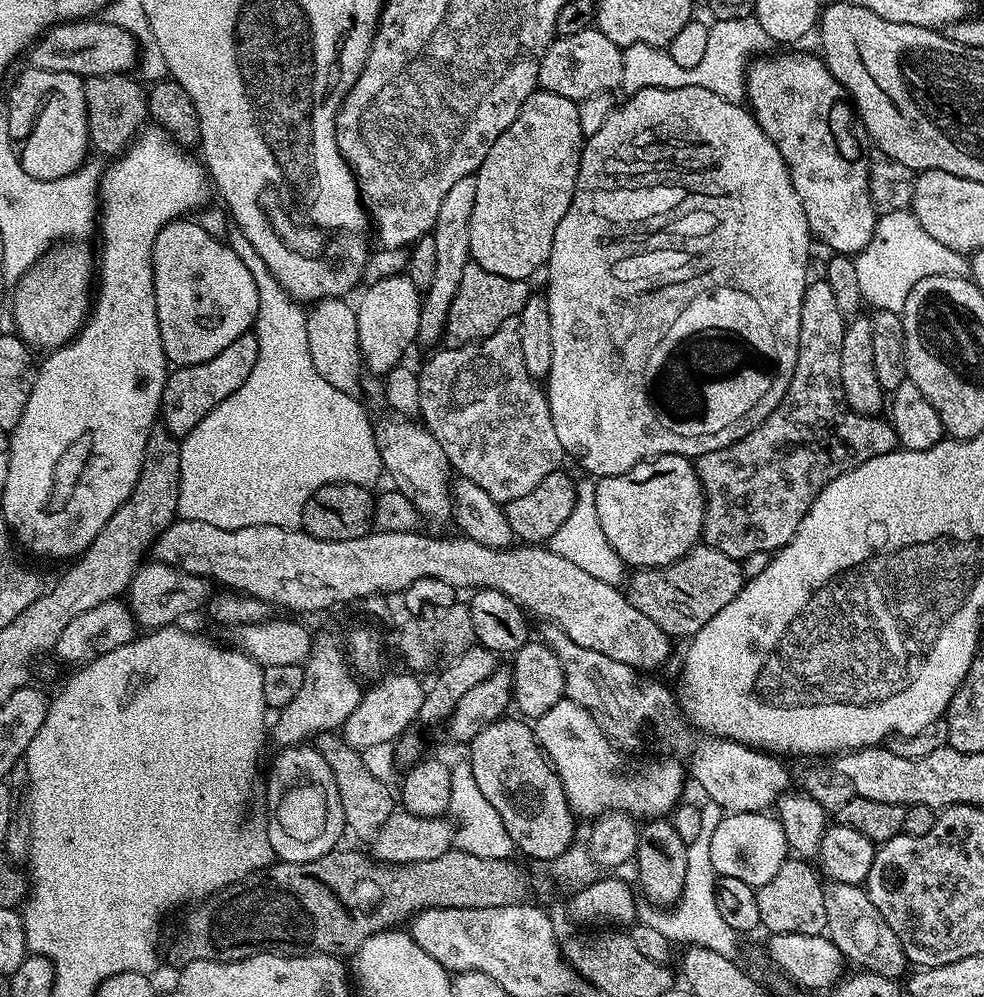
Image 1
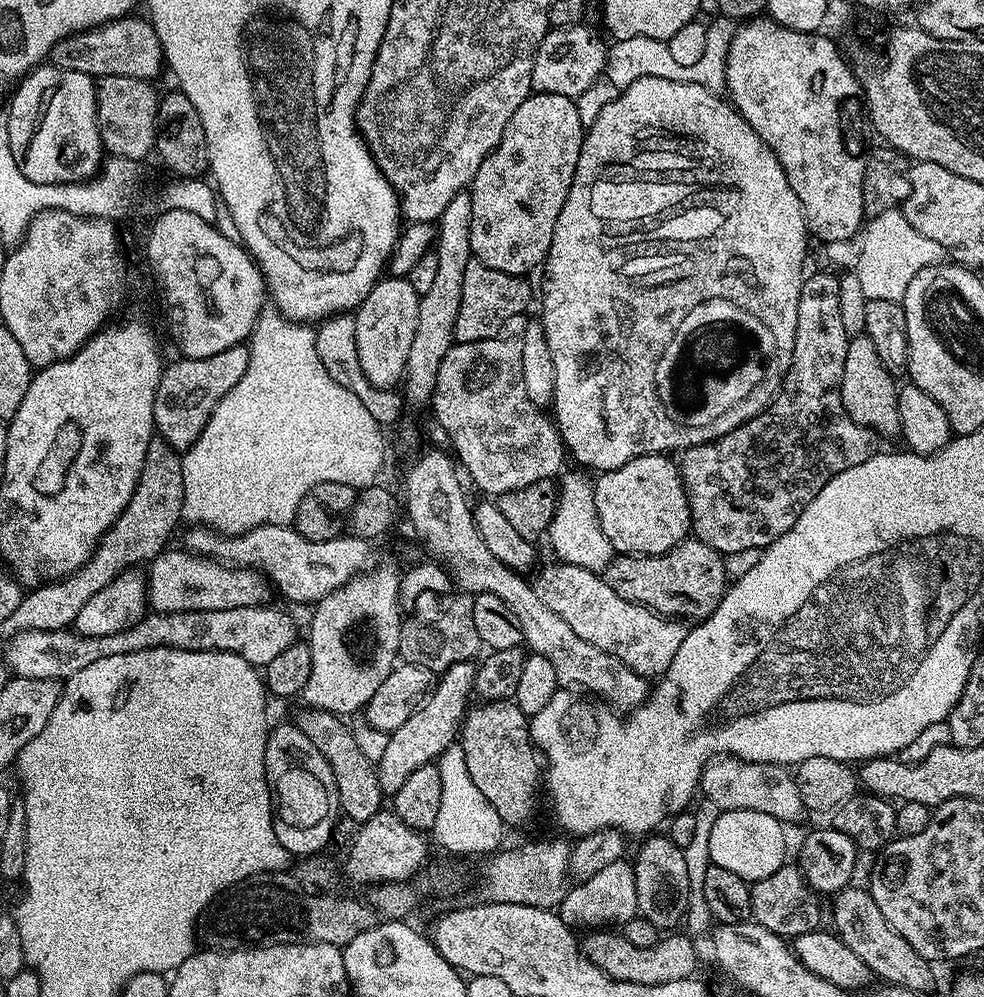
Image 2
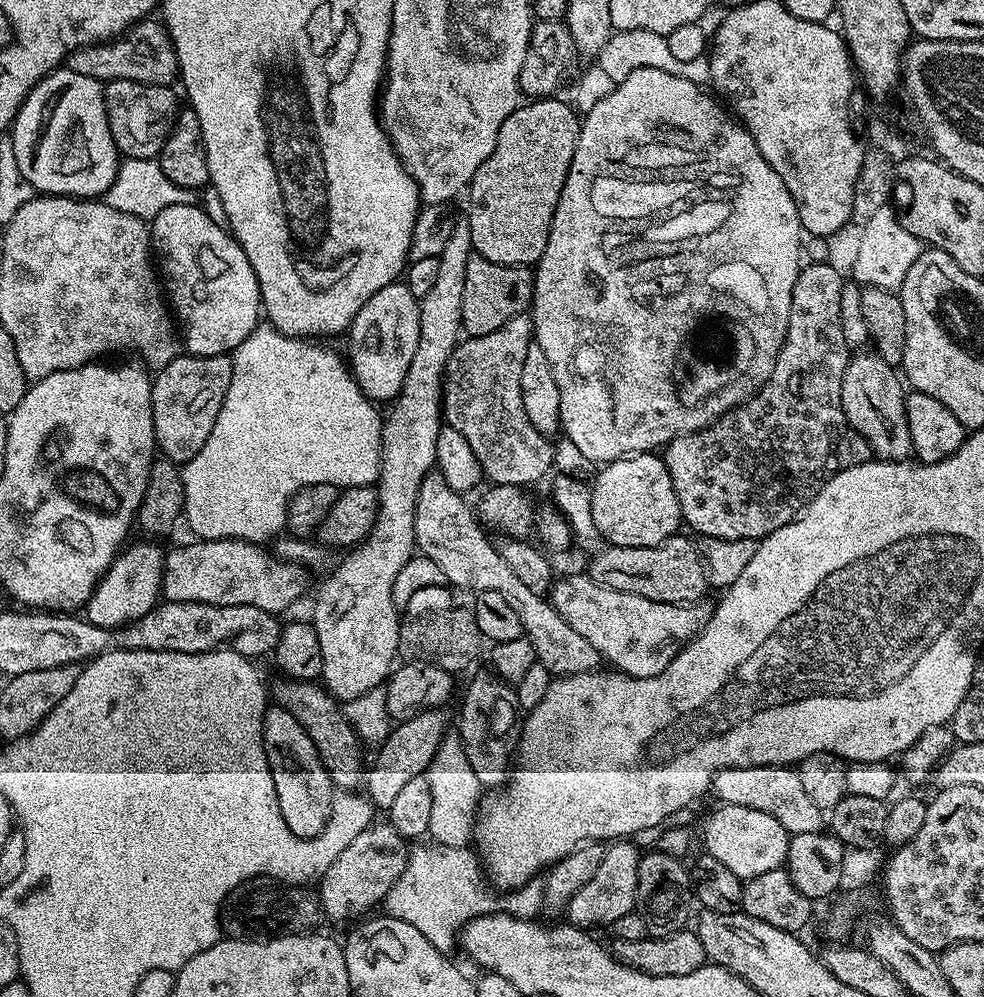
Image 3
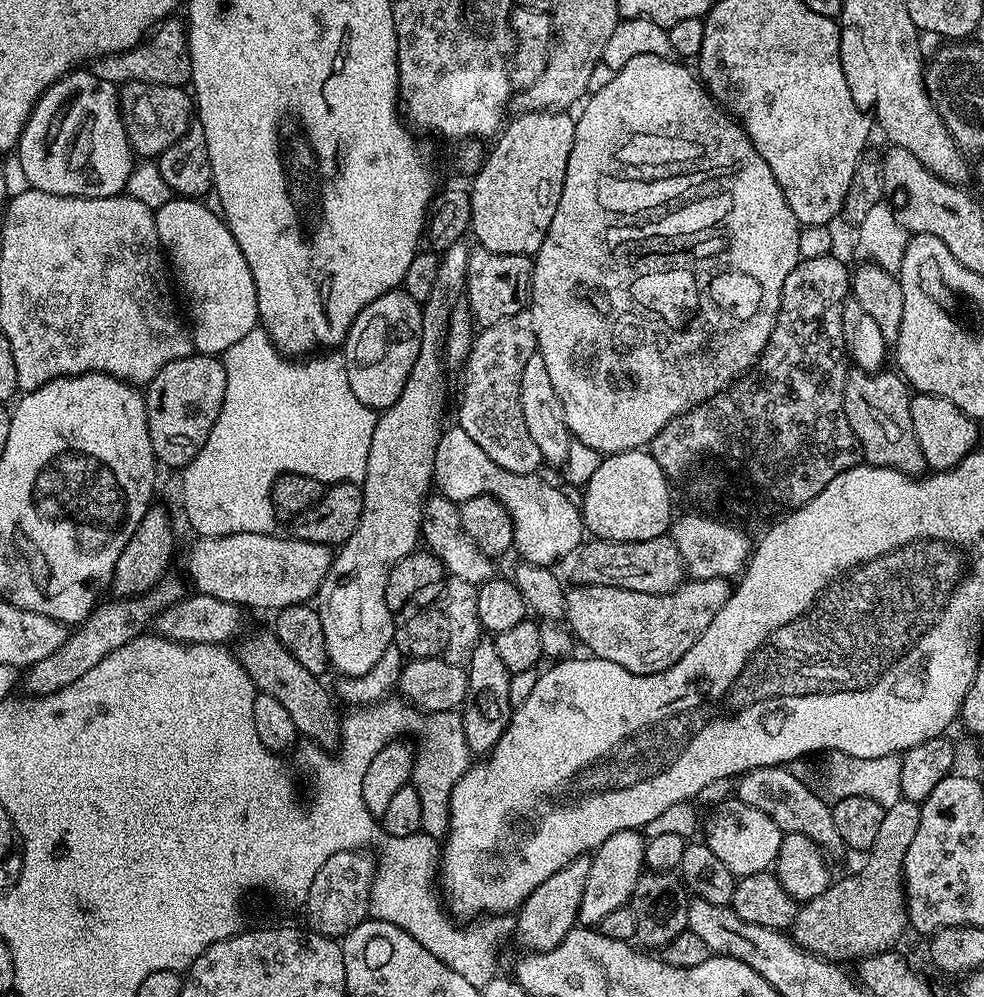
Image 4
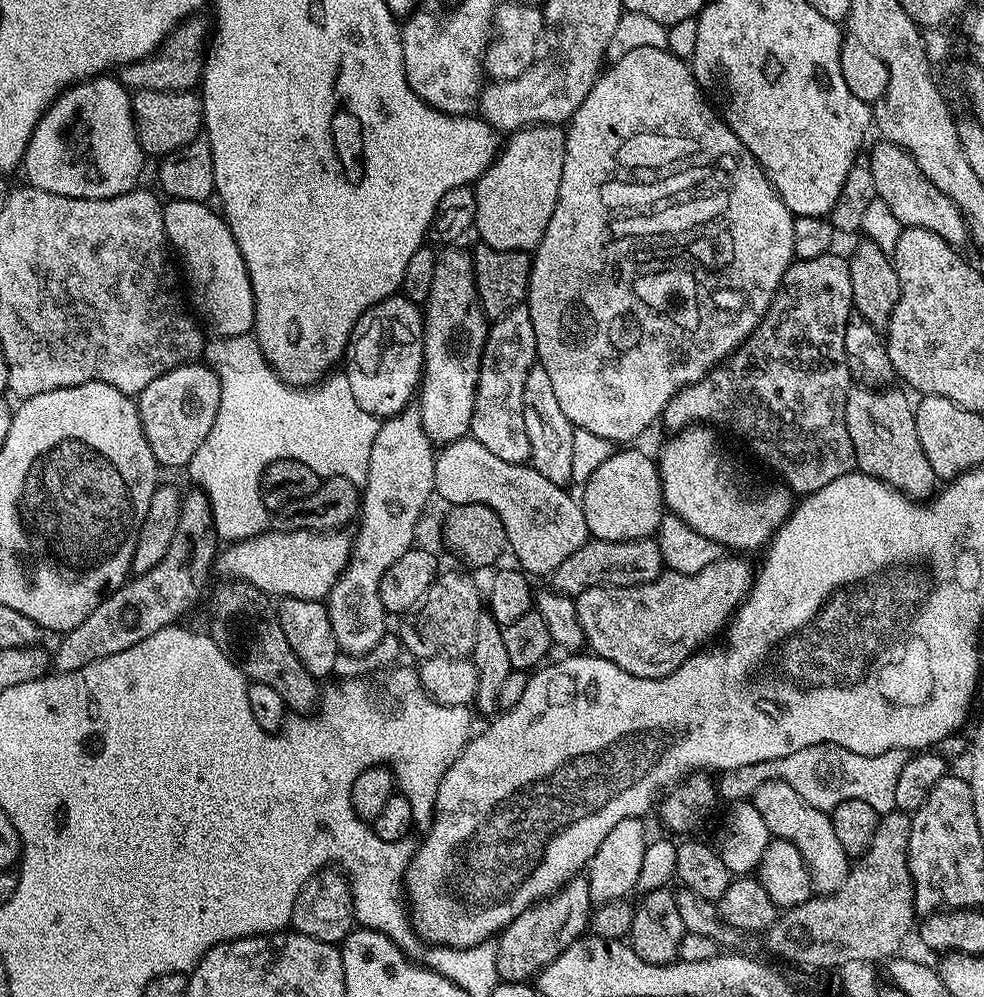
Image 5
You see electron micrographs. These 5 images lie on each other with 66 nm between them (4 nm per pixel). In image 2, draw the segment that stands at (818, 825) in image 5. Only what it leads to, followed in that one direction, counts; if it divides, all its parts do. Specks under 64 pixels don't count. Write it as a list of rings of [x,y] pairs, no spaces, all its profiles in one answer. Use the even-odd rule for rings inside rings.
[[[725,754],[704,767],[704,773],[700,775],[699,791],[721,810],[748,809],[764,812],[784,824],[790,824],[804,812],[795,777],[787,767],[780,764],[750,763],[749,760]]]

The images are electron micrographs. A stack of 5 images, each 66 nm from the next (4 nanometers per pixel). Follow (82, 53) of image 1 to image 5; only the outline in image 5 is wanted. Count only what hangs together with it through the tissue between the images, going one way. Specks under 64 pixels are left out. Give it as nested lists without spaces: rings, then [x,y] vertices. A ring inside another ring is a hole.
[[[196,14],[178,25],[164,43],[152,53],[133,64],[119,69],[118,79],[129,90],[162,90],[163,92],[190,92],[201,83],[204,75],[206,41],[210,36],[210,24]]]

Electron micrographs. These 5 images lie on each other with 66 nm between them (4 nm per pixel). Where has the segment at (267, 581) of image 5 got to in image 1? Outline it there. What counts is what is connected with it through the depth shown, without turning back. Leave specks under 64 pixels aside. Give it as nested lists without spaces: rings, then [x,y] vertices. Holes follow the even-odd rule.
[[[145,562],[140,565],[140,569],[128,584],[126,603],[141,629],[167,628],[180,622],[183,616],[188,616],[199,608],[201,611],[210,599],[208,587],[210,584],[205,577],[186,574],[168,564]]]

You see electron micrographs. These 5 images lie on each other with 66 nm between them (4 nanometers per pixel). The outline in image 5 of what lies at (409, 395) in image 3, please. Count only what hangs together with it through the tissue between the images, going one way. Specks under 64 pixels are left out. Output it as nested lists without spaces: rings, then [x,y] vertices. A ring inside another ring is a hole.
[[[409,406],[396,416],[389,416],[383,421],[378,430],[378,434],[374,434],[374,446],[370,446],[370,466],[365,471],[366,482],[362,485],[362,499],[360,501],[360,510],[358,513],[358,525],[360,529],[354,532],[354,539],[352,542],[352,553],[348,559],[348,564],[344,568],[344,573],[336,579],[334,586],[328,591],[326,603],[328,606],[328,613],[330,614],[330,626],[334,626],[334,638],[336,639],[336,647],[341,653],[347,654],[352,658],[363,657],[370,651],[377,642],[386,634],[384,628],[384,619],[386,613],[382,606],[382,598],[380,597],[380,587],[382,586],[382,574],[386,574],[386,570],[390,570],[390,566],[394,562],[398,562],[398,558],[402,558],[402,554],[406,554],[417,543],[416,527],[420,524],[420,515],[424,512],[424,507],[428,504],[428,499],[433,499],[435,493],[434,484],[434,466],[437,455],[437,449],[432,443],[432,439],[426,434],[426,430],[422,426],[422,418],[420,417],[419,407]]]

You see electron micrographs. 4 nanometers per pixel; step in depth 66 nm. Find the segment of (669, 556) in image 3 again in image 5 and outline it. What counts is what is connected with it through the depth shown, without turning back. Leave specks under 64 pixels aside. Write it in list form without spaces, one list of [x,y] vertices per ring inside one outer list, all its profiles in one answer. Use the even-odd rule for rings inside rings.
[[[589,538],[574,554],[550,575],[551,591],[564,596],[581,596],[591,588],[625,588],[645,584],[665,571],[663,556],[655,539],[647,540],[597,540]]]

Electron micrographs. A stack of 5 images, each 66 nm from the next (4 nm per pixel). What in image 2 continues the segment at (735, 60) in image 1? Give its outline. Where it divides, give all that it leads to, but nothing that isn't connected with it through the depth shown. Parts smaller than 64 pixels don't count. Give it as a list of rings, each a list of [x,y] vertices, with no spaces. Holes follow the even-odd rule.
[[[717,15],[715,19],[716,21],[708,24],[706,54],[702,54],[701,60],[694,62],[694,66],[680,65],[670,54],[667,40],[639,36],[638,38],[622,38],[608,48],[608,61],[604,64],[604,76],[621,90],[634,86],[638,78],[670,78],[691,84],[701,84],[702,87],[713,90],[723,89],[726,58],[738,24],[737,21],[728,19],[727,16]]]

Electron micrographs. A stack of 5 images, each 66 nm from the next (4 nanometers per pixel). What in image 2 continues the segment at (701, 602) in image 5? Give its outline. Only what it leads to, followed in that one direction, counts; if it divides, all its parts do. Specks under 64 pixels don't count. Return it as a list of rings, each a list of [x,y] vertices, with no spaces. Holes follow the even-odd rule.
[[[551,563],[544,569],[541,567],[535,573],[536,580],[531,581],[538,598],[546,602],[546,606],[550,606],[554,614],[559,614],[569,624],[570,630],[578,634],[578,638],[586,638],[590,646],[598,646],[598,650],[618,658],[618,662],[630,666],[630,670],[634,670],[639,676],[663,676],[670,662],[674,662],[674,654],[678,654],[678,646],[682,646],[682,638],[686,638],[688,628],[680,625],[683,623],[679,619],[659,616],[645,604],[618,598],[618,594],[610,590],[603,575],[582,566]]]

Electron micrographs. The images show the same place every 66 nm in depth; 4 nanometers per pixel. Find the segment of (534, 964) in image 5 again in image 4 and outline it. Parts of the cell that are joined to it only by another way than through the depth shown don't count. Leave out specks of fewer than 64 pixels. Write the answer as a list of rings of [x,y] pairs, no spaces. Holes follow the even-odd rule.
[[[585,854],[574,858],[569,864],[562,866],[562,870],[550,874],[550,878],[546,878],[546,882],[538,886],[538,890],[534,890],[526,897],[518,909],[515,930],[515,935],[520,936],[521,942],[526,946],[525,949],[533,952],[550,950],[558,946],[562,938],[566,938],[569,930],[577,927],[579,906],[585,893],[586,882],[590,879],[591,866],[591,855]]]

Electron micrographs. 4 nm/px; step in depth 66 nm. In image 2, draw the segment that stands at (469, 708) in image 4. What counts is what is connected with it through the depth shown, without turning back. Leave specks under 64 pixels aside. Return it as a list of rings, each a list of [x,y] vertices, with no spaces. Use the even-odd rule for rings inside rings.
[[[480,702],[477,705],[465,715],[458,733],[460,749],[462,754],[466,754],[466,770],[470,770],[474,786],[486,794],[486,802],[498,810],[505,825],[528,824],[536,816],[536,799],[542,796],[542,764],[538,759],[538,749],[532,742],[529,717],[524,716],[514,702]]]

